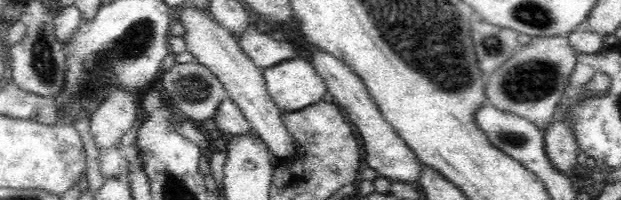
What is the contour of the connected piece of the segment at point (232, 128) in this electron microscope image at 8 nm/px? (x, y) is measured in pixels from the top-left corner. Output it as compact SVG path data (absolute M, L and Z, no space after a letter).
M228 96L218 105L217 111L213 116L214 126L216 130L222 134L233 135L257 135L257 132L251 128L238 105Z

